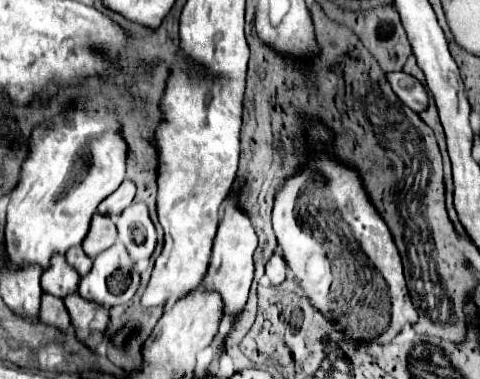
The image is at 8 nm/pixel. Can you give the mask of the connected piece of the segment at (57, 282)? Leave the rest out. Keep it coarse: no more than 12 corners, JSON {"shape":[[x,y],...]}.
{"shape":[[63,255],[41,275],[43,293],[65,299],[79,275]]}

